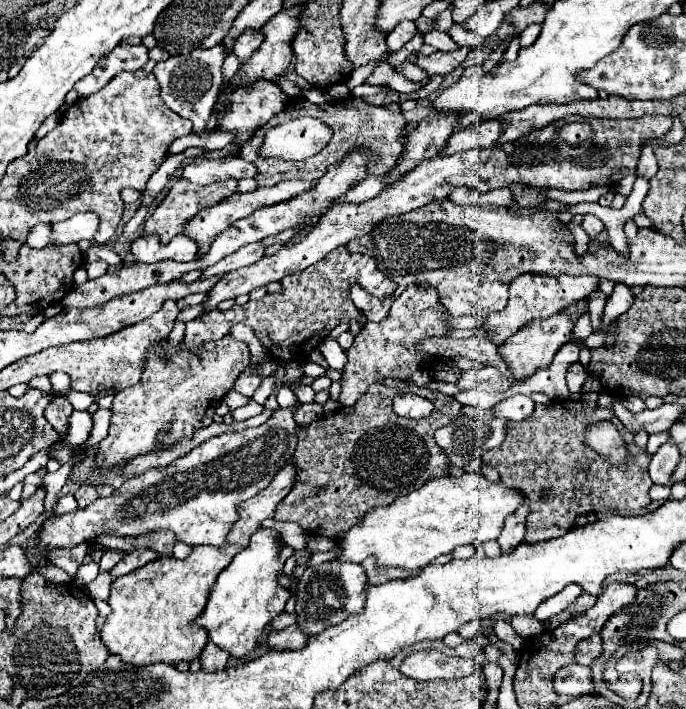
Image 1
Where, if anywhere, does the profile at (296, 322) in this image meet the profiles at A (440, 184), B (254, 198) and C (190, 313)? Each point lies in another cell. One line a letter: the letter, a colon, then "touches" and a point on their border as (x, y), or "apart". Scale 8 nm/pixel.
A: touches (312, 264)
B: apart
C: touches (195, 318)

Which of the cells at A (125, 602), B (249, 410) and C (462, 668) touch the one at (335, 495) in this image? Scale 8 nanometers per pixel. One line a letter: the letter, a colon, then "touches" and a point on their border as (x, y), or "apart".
A: touches (290, 490)
B: apart
C: apart

